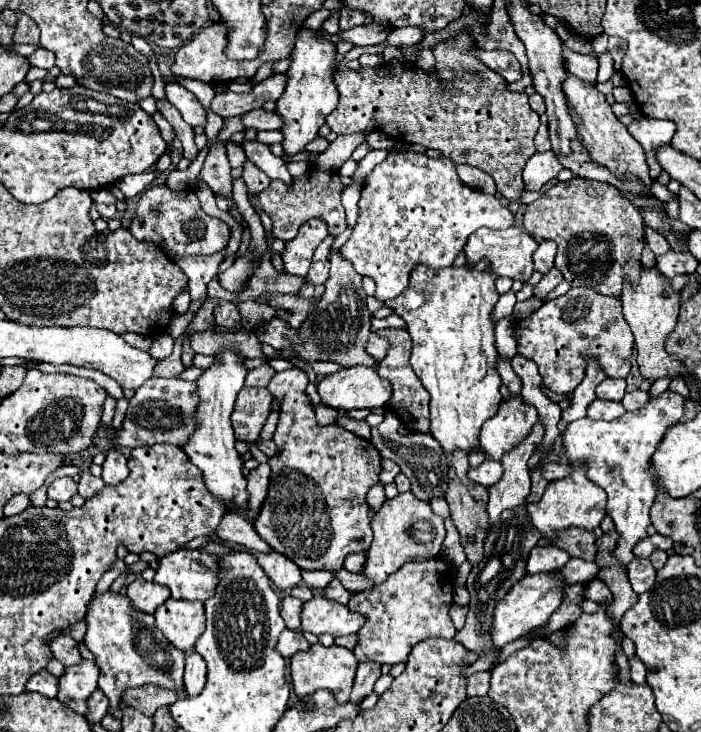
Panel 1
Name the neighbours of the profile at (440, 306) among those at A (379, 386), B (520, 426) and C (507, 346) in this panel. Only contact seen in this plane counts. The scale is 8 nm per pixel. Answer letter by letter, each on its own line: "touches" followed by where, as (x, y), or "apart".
A: apart
B: touches (483, 423)
C: touches (494, 340)

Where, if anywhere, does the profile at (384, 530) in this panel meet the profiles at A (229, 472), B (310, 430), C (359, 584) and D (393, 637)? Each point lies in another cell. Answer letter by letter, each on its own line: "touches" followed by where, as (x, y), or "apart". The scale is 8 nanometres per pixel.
A: apart
B: touches (372, 535)
C: touches (368, 577)
D: touches (403, 565)

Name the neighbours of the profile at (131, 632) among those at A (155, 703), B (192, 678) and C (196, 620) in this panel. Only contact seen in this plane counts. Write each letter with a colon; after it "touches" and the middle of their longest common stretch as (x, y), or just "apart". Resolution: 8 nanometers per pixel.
A: touches (146, 684)
B: touches (183, 673)
C: touches (165, 636)

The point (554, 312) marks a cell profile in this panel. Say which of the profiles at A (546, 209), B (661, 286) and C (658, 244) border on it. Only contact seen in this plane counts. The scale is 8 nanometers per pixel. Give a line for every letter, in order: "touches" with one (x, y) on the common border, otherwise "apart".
A: touches (596, 290)
B: touches (627, 322)
C: apart

